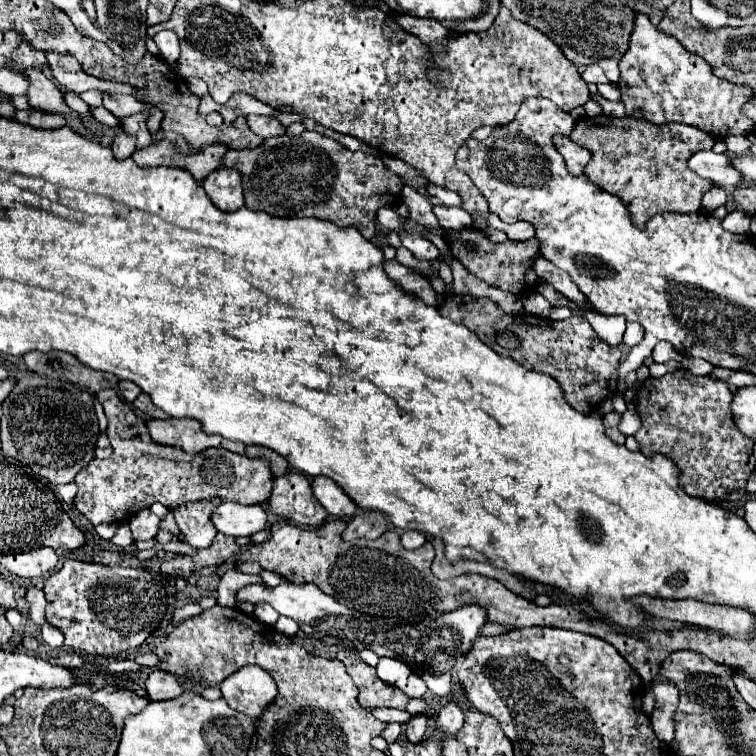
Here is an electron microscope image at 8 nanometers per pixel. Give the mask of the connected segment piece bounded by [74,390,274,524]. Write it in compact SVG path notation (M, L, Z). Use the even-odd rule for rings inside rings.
M100 390L96 398L104 406L108 418L108 438L114 454L108 460L94 458L84 466L74 482L78 494L74 506L92 524L120 524L136 510L162 502L166 508L180 506L190 500L204 500L220 496L238 504L262 504L270 498L272 472L264 458L248 458L224 448L212 448L202 454L186 454L178 448L168 448L154 442L146 432L146 422L138 418L116 390Z

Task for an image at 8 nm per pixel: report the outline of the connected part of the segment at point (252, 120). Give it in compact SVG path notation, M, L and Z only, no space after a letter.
M246 116L246 122L250 130L262 138L280 136L286 132L286 128L274 116Z

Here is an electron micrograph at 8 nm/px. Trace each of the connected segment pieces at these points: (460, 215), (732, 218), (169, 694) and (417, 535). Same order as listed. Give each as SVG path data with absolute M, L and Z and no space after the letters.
M434 204L432 212L436 214L440 226L446 230L462 230L462 228L472 226L472 216L462 208L450 208L450 206L442 206L442 204Z
M734 210L722 220L722 226L732 234L746 234L750 230L750 218L742 210Z
M152 670L144 684L150 700L170 700L184 692L184 688L178 684L178 680L164 672L164 670Z
M408 530L402 534L402 544L406 548L420 548L424 542L426 542L426 536L422 532L410 532Z

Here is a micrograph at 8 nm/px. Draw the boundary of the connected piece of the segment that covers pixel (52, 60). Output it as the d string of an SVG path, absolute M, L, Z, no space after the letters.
M46 52L46 60L48 66L52 70L52 76L56 78L56 82L62 86L62 90L66 92L86 92L86 90L100 90L100 92L113 92L119 94L133 95L135 89L127 84L114 81L104 81L88 76L76 62L76 58L72 58L70 54L54 54L54 52Z

